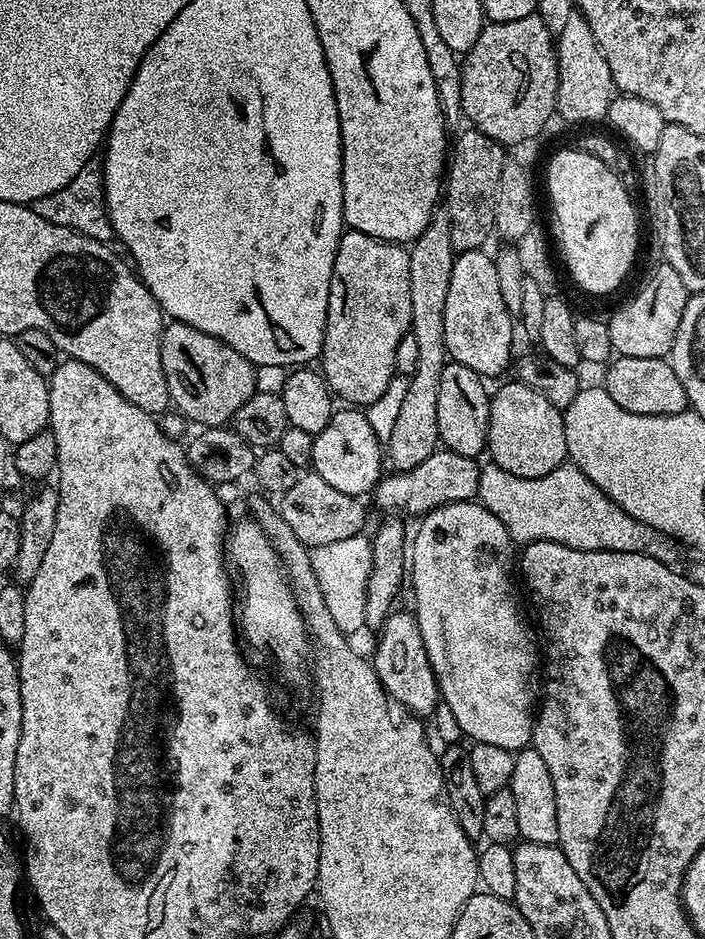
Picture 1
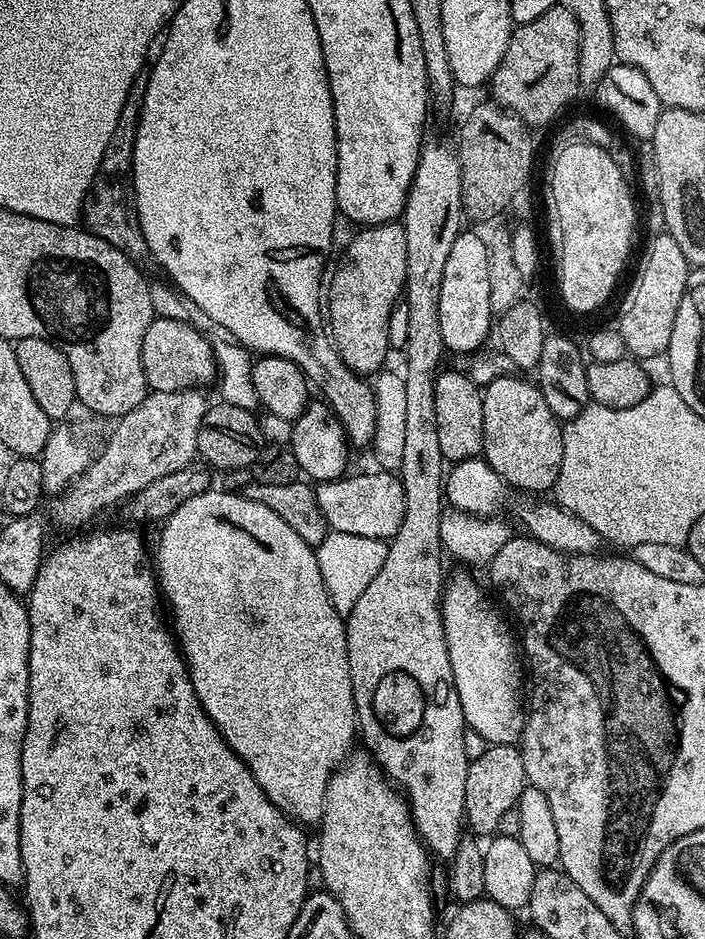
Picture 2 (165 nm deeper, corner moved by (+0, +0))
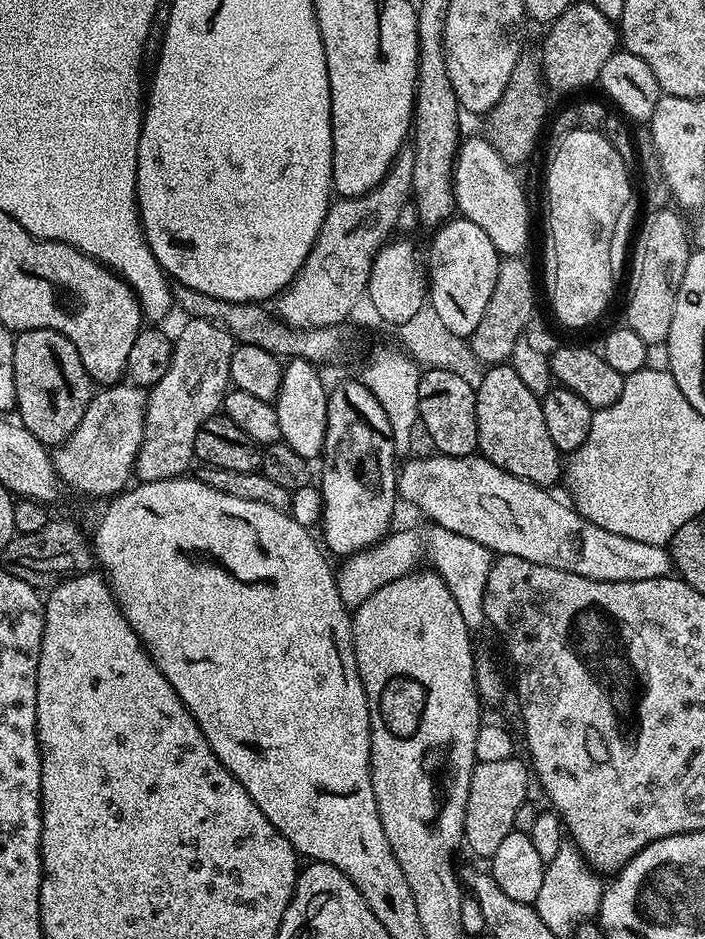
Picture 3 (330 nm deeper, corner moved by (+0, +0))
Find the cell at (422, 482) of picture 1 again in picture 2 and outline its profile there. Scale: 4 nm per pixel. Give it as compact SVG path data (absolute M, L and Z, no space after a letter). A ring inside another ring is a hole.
M375 471L364 472L361 476L345 474L339 480L326 480L315 485L318 510L322 510L322 518L326 518L331 531L359 534L362 538L378 538L385 542L398 534L406 510L404 487L396 472Z

